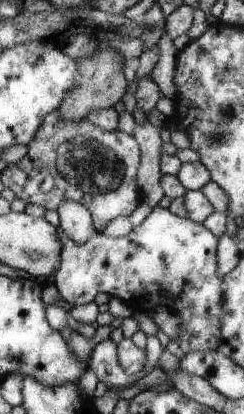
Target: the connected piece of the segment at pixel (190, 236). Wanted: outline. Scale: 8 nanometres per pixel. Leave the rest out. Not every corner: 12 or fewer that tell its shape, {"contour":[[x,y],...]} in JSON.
{"contour":[[156,205],[123,237],[63,236],[53,284],[180,317],[165,348],[217,351],[218,238]]}

